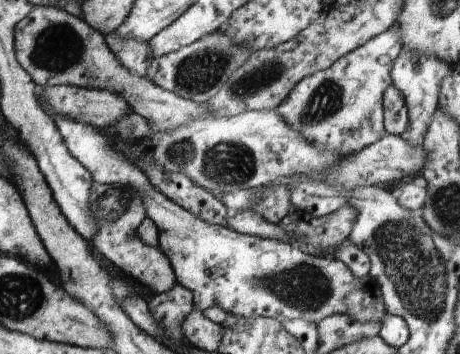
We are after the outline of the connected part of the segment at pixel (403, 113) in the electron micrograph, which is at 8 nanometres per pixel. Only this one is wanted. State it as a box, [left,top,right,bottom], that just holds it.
[383,85,409,136]

